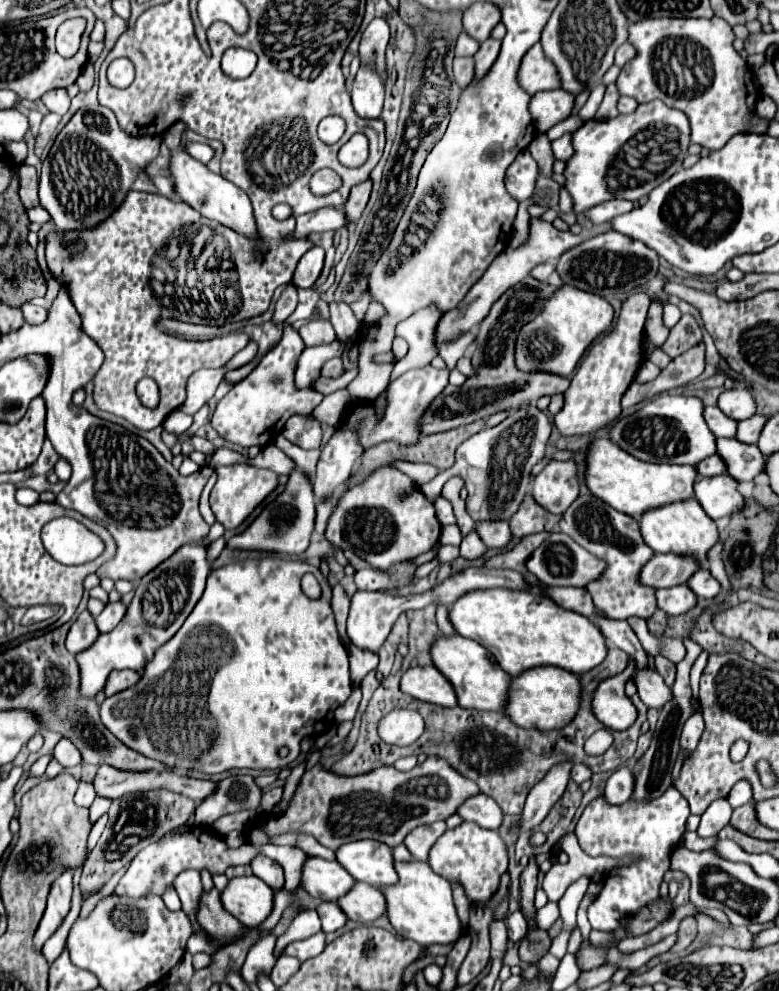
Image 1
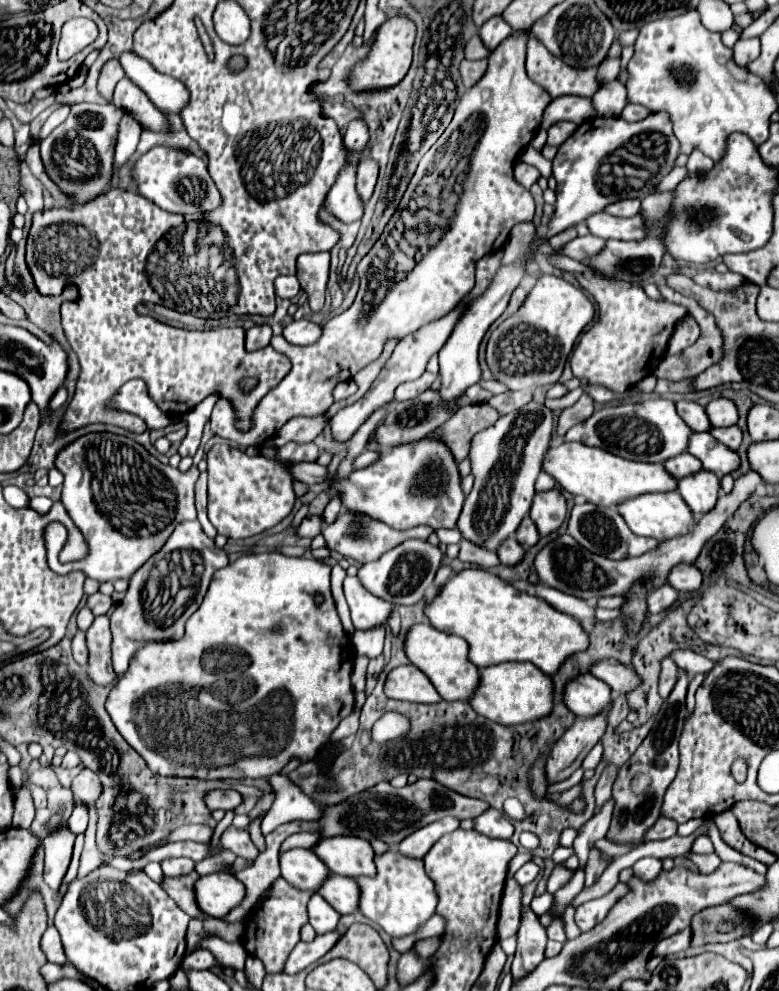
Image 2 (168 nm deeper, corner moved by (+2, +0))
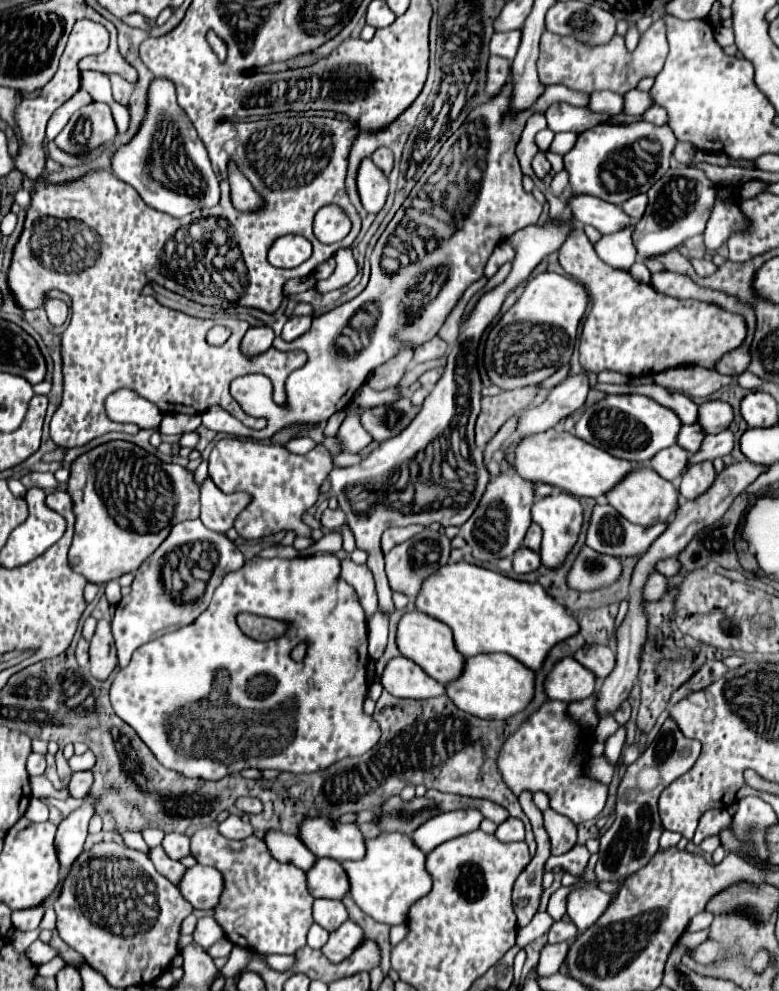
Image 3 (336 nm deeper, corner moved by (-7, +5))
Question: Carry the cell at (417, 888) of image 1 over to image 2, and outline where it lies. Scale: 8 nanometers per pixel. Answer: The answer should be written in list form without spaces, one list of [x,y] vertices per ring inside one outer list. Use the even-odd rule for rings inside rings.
[[[388,850],[376,854],[376,876],[374,878],[356,878],[360,888],[358,910],[372,922],[376,922],[390,936],[408,936],[416,932],[436,910],[436,890],[434,882],[424,872],[422,860],[400,854],[398,850]]]

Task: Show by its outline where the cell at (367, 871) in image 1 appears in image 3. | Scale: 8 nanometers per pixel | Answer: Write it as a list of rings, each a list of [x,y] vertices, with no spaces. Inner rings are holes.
[[[317,817],[317,819],[309,819],[301,825],[299,837],[313,851],[315,857],[329,857],[335,861],[359,861],[365,857],[365,837],[355,823],[343,825],[343,823],[337,823],[327,817]]]

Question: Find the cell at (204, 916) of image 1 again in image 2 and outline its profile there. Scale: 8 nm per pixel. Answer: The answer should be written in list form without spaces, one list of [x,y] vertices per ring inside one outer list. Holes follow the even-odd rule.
[[[192,872],[188,876],[178,876],[178,878],[164,876],[164,880],[162,880],[164,892],[192,918],[202,916],[200,908],[196,906],[196,898],[194,898],[194,882],[196,882],[196,878],[198,878],[198,874]]]

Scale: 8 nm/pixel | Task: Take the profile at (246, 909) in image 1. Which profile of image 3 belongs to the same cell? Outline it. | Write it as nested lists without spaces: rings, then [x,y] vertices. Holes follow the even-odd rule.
[[[195,865],[187,869],[185,879],[181,879],[181,893],[195,909],[215,909],[221,901],[225,889],[225,879],[215,867]]]

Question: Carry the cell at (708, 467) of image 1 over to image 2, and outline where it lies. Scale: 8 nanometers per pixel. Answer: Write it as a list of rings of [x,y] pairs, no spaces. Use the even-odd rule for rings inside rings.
[[[684,452],[680,456],[674,456],[672,460],[666,460],[664,466],[668,468],[668,472],[672,472],[672,476],[676,476],[676,480],[680,480],[684,476],[690,476],[690,474],[694,474],[698,470],[702,470],[700,460],[696,460],[688,452]]]

